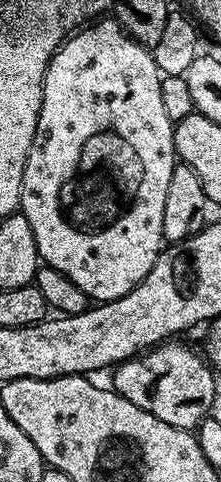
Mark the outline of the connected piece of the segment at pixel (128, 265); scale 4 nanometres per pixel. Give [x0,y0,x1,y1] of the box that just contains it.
[18,18,177,302]

